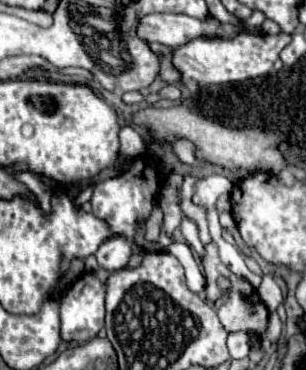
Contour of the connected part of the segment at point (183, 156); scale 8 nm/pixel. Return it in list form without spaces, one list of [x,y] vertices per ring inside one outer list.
[[[184,138],[176,140],[176,142],[174,142],[174,150],[176,150],[176,156],[178,156],[184,164],[193,166],[197,162],[197,158],[194,156],[194,152],[192,152],[192,144],[190,144],[188,140],[184,140]]]

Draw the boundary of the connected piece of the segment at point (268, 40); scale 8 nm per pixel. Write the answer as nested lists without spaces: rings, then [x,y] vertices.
[[[240,32],[234,38],[196,38],[174,50],[174,66],[182,72],[182,82],[198,82],[200,86],[208,84],[226,84],[226,82],[244,82],[248,78],[264,76],[272,70],[274,62],[282,48],[290,42],[290,34],[258,34],[258,32]]]

